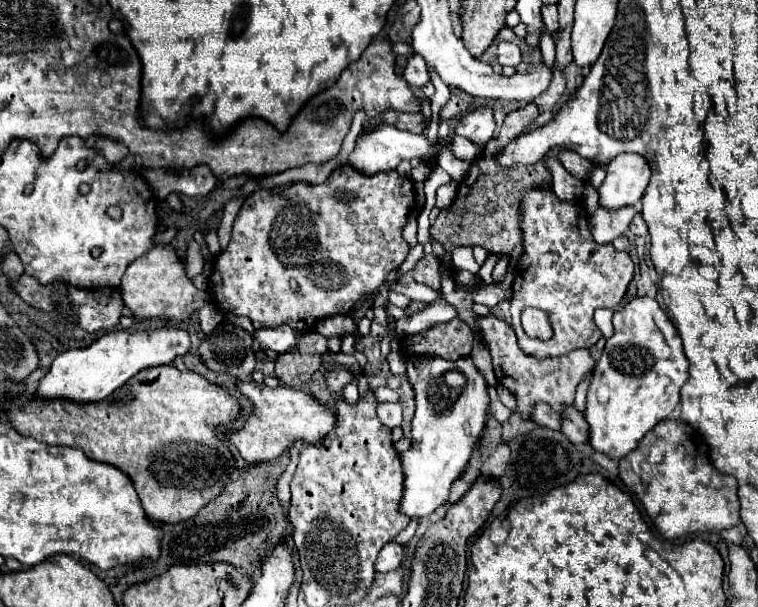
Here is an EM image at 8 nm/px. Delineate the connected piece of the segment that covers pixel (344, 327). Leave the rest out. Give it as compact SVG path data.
M326 317L324 321L320 321L320 327L316 327L316 331L320 331L324 337L344 337L346 333L356 333L356 325L352 323L352 319L346 317Z

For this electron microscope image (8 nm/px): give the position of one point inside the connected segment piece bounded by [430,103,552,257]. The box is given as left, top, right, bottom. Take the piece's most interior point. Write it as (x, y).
(486, 216)

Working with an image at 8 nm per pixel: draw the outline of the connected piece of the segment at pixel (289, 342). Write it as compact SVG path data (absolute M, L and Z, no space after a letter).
M288 325L272 327L272 329L256 329L254 335L256 335L256 341L262 345L262 349L270 349L276 353L286 351L288 347L296 345L296 341L300 339L300 333L296 333Z

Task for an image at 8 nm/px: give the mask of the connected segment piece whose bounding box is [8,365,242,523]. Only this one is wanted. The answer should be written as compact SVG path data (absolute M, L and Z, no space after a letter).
M158 365L158 367L152 367L152 369L144 369L144 373L138 373L136 377L132 377L132 381L128 381L128 385L124 385L124 387L120 387L116 393L112 393L110 401L102 401L100 405L68 405L68 401L52 401L52 403L48 403L48 405L32 405L32 399L30 399L30 401L26 403L26 409L24 409L24 411L20 411L20 409L16 409L16 407L10 407L10 409L8 409L8 419L10 419L10 423L14 425L14 429L16 429L18 433L22 433L24 437L34 437L36 441L46 443L46 445L76 447L76 449L84 451L84 455L86 455L88 459L94 459L94 461L100 461L100 463L108 463L108 465L118 467L120 471L124 471L124 473L132 479L134 489L136 489L136 493L138 493L138 497L140 497L140 501L142 501L142 507L144 507L146 515L148 515L152 521L160 521L160 523L180 523L180 521L188 521L188 519L196 517L196 513L198 513L208 501L216 499L216 497L224 491L224 487L226 487L226 483L228 483L228 479L230 479L230 473L232 473L236 461L234 461L230 449L220 441L218 431L220 431L222 427L224 427L224 429L232 427L234 421L240 417L240 413L242 413L240 403L238 403L238 401L234 399L234 395L230 395L224 387L220 387L220 385L208 381L206 377L202 377L202 375L194 373L194 371L176 369L174 365Z

